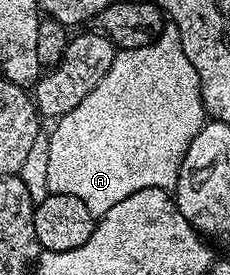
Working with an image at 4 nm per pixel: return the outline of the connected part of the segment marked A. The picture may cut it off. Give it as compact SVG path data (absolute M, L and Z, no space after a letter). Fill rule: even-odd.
M167 25L148 46L131 51L119 50L115 54L112 69L104 73L100 85L96 85L96 89L92 89L92 93L88 93L88 97L84 97L84 101L72 109L72 113L63 115L53 124L50 143L45 134L40 133L36 137L24 160L20 177L34 204L44 201L44 197L50 194L68 193L68 197L80 197L90 212L100 217L108 213L112 205L120 205L124 197L132 197L132 193L140 189L175 187L184 153L188 153L192 137L200 133L207 119L196 69L192 69L192 61L184 57L178 28Z

